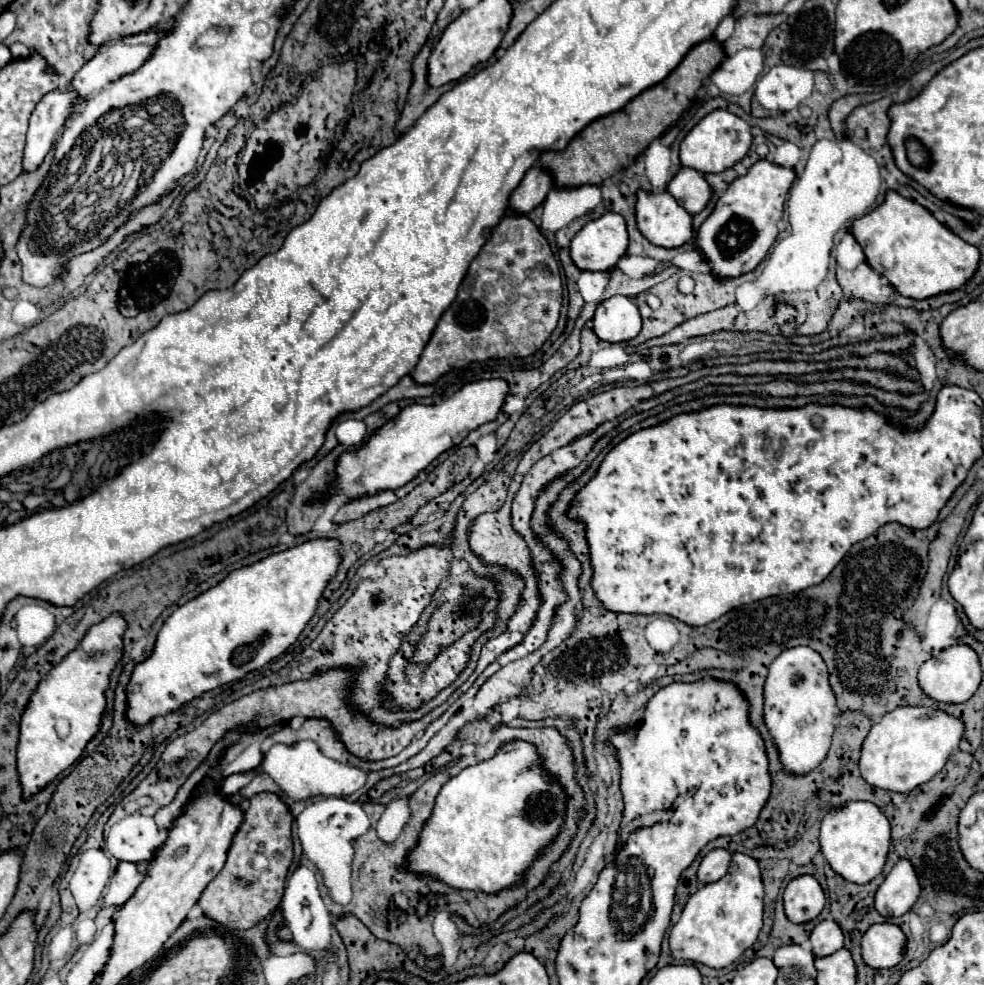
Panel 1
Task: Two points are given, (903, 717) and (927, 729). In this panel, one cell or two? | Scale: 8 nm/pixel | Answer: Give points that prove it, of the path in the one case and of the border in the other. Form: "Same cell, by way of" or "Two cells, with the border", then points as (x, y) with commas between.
Same cell, by way of (915, 729)

